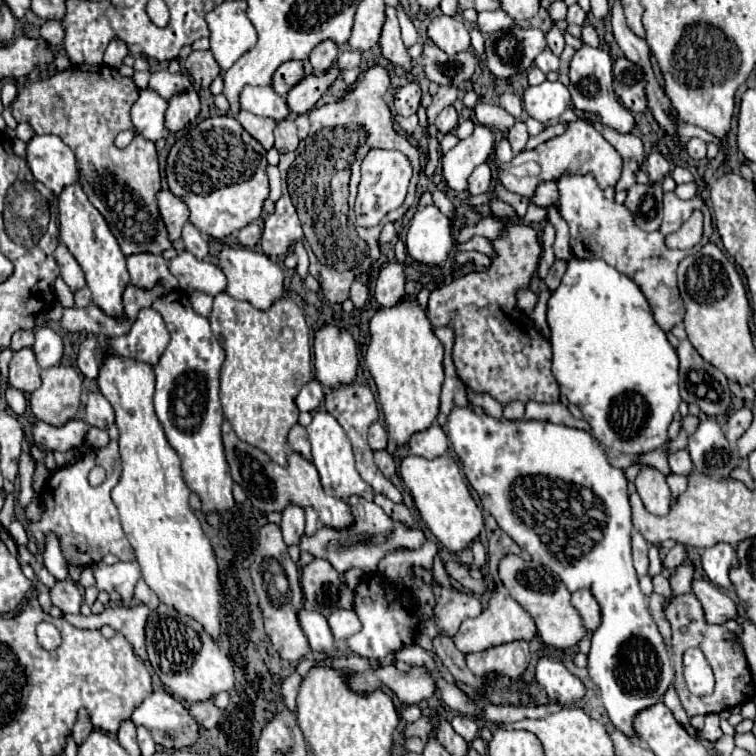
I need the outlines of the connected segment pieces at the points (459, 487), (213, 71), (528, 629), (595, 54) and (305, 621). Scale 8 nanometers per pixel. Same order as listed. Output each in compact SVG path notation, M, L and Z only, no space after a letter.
M409 454L401 462L401 478L413 494L421 520L429 526L433 536L447 550L461 552L479 536L483 528L481 510L467 488L467 482L463 472L459 470L459 464L451 456L437 456L429 460L429 458Z
M197 50L197 52L191 52L183 64L185 72L195 80L199 82L201 86L209 86L213 82L213 78L221 72L221 68L217 66L215 58L213 58L213 52L211 50Z
M497 586L497 590L491 594L487 610L483 610L477 618L467 618L459 632L455 634L457 648L467 656L469 652L483 652L487 648L511 642L511 640L531 640L535 634L535 622L531 616L509 596L509 592L503 586Z
M581 44L579 50L575 50L575 56L569 62L569 92L573 98L573 104L579 110L589 110L601 116L601 120L615 128L617 132L631 132L631 128L635 126L635 120L631 116L629 110L625 110L625 106L621 106L621 102L615 98L613 94L613 72L611 72L611 56L609 52L605 52L603 48L591 48L589 44Z
M301 608L297 612L297 618L299 618L301 630L305 632L305 636L309 640L311 650L329 654L333 650L333 636L331 636L331 630L329 630L329 624L327 624L325 616L317 614L315 610Z

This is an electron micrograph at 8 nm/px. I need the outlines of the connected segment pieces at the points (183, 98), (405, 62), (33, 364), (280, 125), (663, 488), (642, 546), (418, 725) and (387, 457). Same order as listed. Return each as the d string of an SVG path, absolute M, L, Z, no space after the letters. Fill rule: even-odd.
M193 88L185 90L181 94L175 94L169 100L169 108L165 114L165 126L167 130L177 132L185 128L193 118L197 118L197 114L199 114L199 96Z
M385 6L385 24L383 24L383 30L381 30L379 44L381 44L383 56L387 60L391 60L397 66L403 66L403 68L411 70L411 58L409 58L407 48L401 40L399 22L397 22L397 14L395 14L393 6Z
M21 348L9 362L9 384L21 392L33 392L41 386L39 370L33 348Z
M285 118L281 122L277 122L277 128L275 128L275 148L279 152L289 152L289 150L295 150L299 144L299 138L297 138L297 126L291 118Z
M643 466L641 472L635 478L637 492L643 500L643 506L659 516L665 516L671 506L671 490L665 482L665 476L653 468L653 466Z
M633 532L631 536L631 544L633 544L633 564L639 576L645 576L649 570L649 560L647 560L647 542L639 532Z
M421 716L416 722L409 724L405 730L403 730L403 736L405 738L411 738L411 736L419 736L419 738L427 738L431 734L431 722L429 718Z
M387 450L375 452L375 464L381 470L381 474L385 474L385 478L391 478L395 474L395 460Z

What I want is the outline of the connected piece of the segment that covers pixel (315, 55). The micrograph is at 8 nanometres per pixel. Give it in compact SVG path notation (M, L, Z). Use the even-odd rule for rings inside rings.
M323 40L321 44L317 44L309 56L309 62L313 66L313 72L325 72L337 58L339 54L339 46L333 40Z

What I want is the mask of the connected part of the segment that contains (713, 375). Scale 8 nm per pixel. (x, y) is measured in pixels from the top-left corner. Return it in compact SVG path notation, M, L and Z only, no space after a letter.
M685 338L677 348L679 388L685 402L695 402L705 414L725 416L729 410L729 386L725 374L705 362Z

